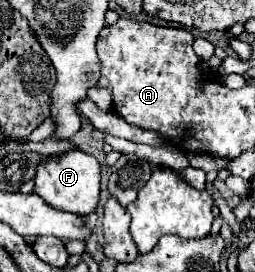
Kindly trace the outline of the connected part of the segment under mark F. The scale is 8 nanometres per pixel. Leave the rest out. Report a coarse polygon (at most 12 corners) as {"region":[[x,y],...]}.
{"region":[[84,152],[50,156],[34,192],[56,210],[88,216],[102,166]]}

